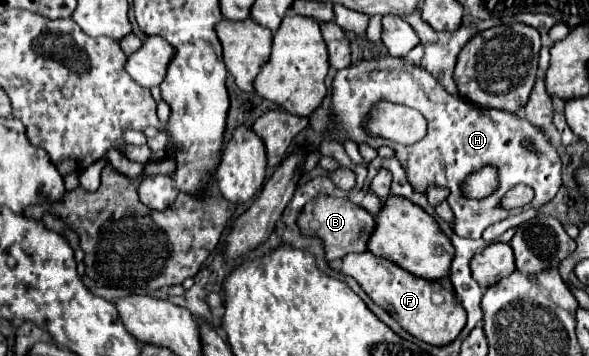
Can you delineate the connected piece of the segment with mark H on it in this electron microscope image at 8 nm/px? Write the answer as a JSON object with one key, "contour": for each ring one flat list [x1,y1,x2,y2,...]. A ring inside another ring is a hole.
{"contour":[[386,54,376,56,374,60,364,60,358,64,350,64,348,68,342,68,332,80,332,110,336,126,328,132,330,138,350,138,356,144,368,144,372,148,390,146,396,152,396,158,400,160,402,168,406,170,408,182,420,194,426,194,430,186,450,188,448,204,455,218,452,228,462,238,478,240,490,224,520,214,528,208,540,208,542,204,554,198,562,184,562,162,554,146,544,138,540,128,532,126,524,118,518,118,516,114,478,108,462,98,450,96,426,70,404,62,402,58],[382,100,418,110,428,122,428,134,412,146,402,146,394,144,392,140,368,136,364,130,366,116],[524,142,530,142,530,148,526,148],[484,166,494,166,500,172,500,186,482,200,466,198,462,194,464,178,468,178,472,172],[516,184,530,186,534,190,534,200,522,208,502,210,498,206,500,198]]}

